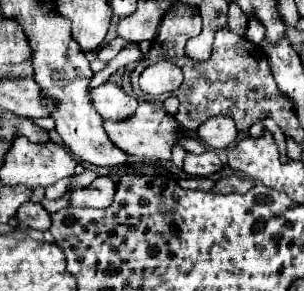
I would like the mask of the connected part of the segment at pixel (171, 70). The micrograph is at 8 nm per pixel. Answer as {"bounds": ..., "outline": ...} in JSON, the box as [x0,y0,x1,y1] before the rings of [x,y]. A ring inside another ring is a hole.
{"bounds":[140,62,182,94],"outline":[[[158,62],[150,64],[142,74],[140,74],[140,88],[148,94],[164,94],[164,92],[174,92],[182,84],[182,74],[180,68],[172,62]]]}

